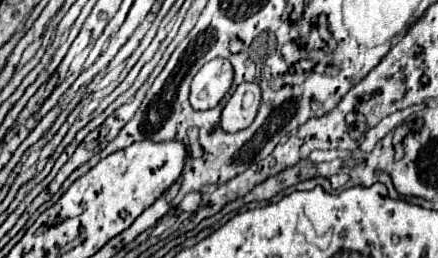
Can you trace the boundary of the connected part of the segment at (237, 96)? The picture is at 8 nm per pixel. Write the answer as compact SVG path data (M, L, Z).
M248 82L240 84L232 94L230 102L226 104L224 112L221 113L221 128L228 132L238 132L242 128L248 128L258 114L260 100L262 94L258 84L248 84Z

